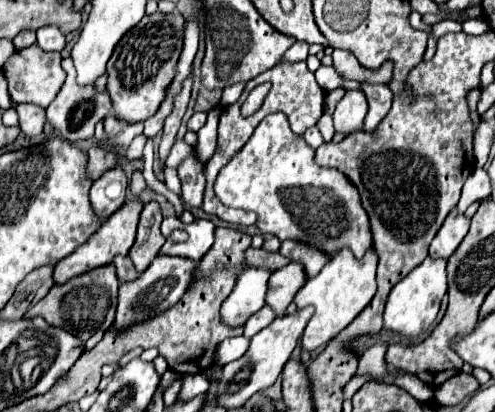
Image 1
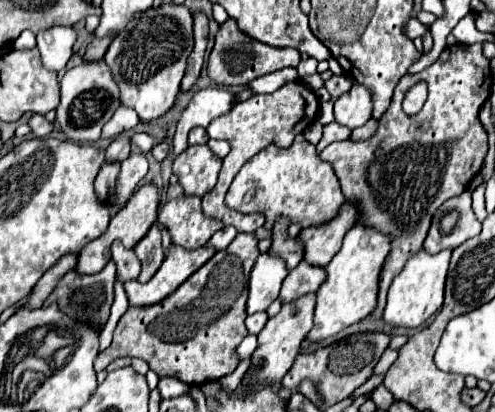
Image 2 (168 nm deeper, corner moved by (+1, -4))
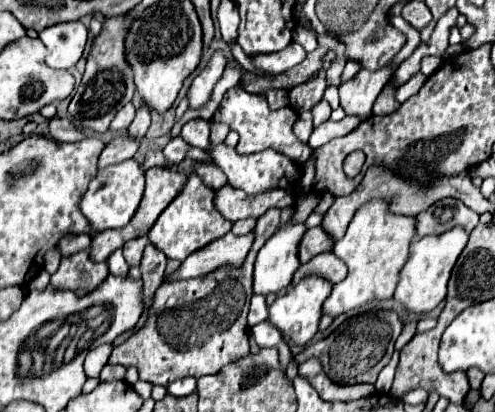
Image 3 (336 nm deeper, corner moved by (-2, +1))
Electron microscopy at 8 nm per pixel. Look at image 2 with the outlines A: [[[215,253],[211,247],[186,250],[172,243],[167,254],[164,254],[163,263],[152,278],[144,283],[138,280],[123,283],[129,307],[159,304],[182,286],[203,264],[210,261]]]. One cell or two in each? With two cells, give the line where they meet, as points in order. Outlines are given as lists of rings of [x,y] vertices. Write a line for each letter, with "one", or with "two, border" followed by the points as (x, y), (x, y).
A: one

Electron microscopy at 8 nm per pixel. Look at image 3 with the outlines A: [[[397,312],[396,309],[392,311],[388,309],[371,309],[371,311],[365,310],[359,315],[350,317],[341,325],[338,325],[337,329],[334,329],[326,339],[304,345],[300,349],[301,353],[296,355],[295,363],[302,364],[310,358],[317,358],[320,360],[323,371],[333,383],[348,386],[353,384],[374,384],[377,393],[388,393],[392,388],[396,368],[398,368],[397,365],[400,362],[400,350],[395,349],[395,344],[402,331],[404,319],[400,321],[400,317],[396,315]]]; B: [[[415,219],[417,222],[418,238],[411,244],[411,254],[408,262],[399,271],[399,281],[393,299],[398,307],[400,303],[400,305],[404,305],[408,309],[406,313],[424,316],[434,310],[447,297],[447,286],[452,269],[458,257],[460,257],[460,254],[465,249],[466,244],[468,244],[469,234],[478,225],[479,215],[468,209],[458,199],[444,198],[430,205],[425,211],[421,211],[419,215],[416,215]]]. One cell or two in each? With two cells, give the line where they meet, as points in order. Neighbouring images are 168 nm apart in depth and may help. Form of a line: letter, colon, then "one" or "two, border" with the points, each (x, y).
A: two, border (395, 349), (389, 357), (390, 359), (377, 373), (374, 384)
B: two, border (469, 233), (459, 224), (456, 224), (440, 234), (426, 234), (418, 237)

